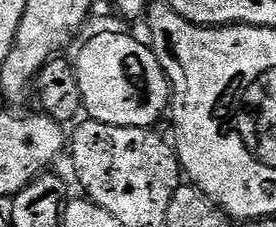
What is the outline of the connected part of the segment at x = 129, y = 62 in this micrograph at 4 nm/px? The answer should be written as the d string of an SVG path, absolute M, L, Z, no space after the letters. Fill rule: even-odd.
M95 34L73 58L77 84L81 84L83 110L93 122L151 128L159 117L169 110L171 87L157 60L154 50L146 41L138 42L127 34Z

